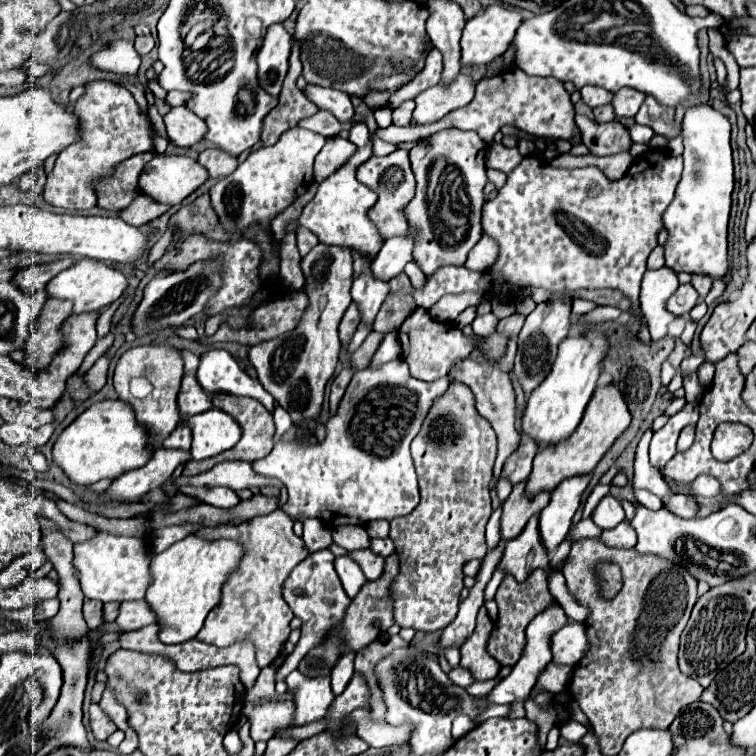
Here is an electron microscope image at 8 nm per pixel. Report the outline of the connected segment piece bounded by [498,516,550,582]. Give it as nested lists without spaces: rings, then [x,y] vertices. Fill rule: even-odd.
[[[534,516],[516,540],[504,542],[504,554],[498,568],[504,574],[510,574],[518,582],[522,582],[528,578],[532,570],[548,568],[548,566],[550,566],[548,554],[540,544],[540,536],[538,536],[538,516]]]

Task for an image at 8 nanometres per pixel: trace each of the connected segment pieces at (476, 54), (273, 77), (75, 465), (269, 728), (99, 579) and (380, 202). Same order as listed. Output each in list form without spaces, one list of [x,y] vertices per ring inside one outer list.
[[[494,4],[482,10],[478,16],[470,18],[462,32],[462,64],[464,66],[488,66],[492,60],[496,60],[510,48],[520,24],[522,24],[520,12],[504,8],[500,4]]]
[[[274,24],[268,28],[262,48],[258,50],[256,62],[258,62],[258,82],[262,88],[278,96],[284,76],[288,72],[288,56],[292,48],[292,36],[284,30],[282,24]]]
[[[104,400],[104,402],[96,402],[90,408],[86,408],[68,428],[62,430],[62,434],[58,436],[54,448],[52,448],[52,460],[62,468],[62,472],[66,474],[66,478],[74,484],[80,486],[90,486],[102,478],[118,478],[124,472],[130,472],[134,468],[140,468],[148,462],[148,458],[152,456],[152,452],[148,450],[148,440],[146,440],[146,432],[142,426],[136,424],[134,412],[130,410],[128,404],[122,404],[120,400]]]
[[[258,700],[246,702],[242,712],[250,720],[252,740],[270,740],[280,728],[292,726],[294,708],[286,700]]]
[[[98,530],[98,536],[74,546],[74,566],[80,570],[80,586],[86,598],[100,602],[140,600],[150,584],[150,542],[146,538],[114,536]]]
[[[396,150],[388,156],[372,156],[370,160],[366,160],[366,164],[358,166],[356,178],[358,178],[358,182],[366,184],[368,188],[372,188],[378,194],[378,200],[376,200],[374,208],[370,208],[368,216],[376,224],[382,240],[394,238],[394,236],[406,236],[408,224],[402,214],[402,208],[414,198],[414,188],[416,188],[414,174],[412,174],[410,160],[408,160],[408,152]]]

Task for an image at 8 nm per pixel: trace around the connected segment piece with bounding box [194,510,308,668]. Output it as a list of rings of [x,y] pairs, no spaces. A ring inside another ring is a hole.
[[[274,510],[268,516],[258,516],[242,524],[218,524],[218,526],[200,526],[194,534],[204,540],[238,540],[242,544],[242,564],[234,572],[230,572],[230,580],[222,586],[222,604],[206,616],[206,624],[202,632],[198,632],[198,640],[214,646],[230,646],[236,640],[250,640],[256,648],[256,664],[260,668],[270,666],[282,652],[290,636],[290,620],[294,618],[290,606],[284,602],[282,584],[306,556],[308,550],[292,532],[294,520],[286,516],[282,510]]]

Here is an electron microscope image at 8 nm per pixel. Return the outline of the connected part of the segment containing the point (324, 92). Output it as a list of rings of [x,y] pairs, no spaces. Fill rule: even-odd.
[[[306,84],[304,94],[312,100],[318,108],[332,112],[340,122],[350,122],[354,116],[354,106],[346,92],[334,88],[318,88],[318,84]]]

